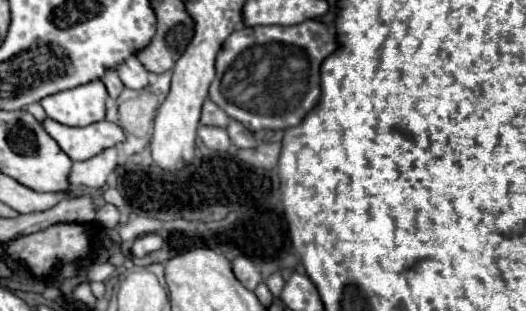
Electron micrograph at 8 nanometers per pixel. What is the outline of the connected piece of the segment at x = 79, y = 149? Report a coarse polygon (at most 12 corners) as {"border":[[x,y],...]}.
{"border":[[44,118],[42,126],[72,160],[88,160],[124,140],[108,120],[84,128]]}

